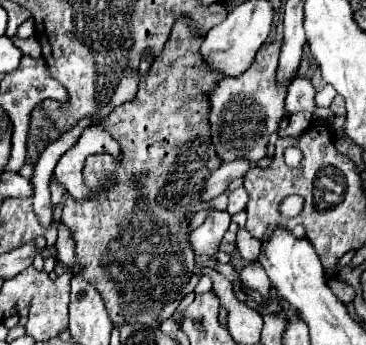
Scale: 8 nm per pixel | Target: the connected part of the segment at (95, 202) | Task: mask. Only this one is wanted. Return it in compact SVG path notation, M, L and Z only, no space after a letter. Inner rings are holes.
M185 16L173 24L163 52L155 58L145 78L139 80L137 96L131 102L121 104L101 122L103 130L119 142L121 158L117 160L109 154L89 156L83 168L83 182L95 194L83 200L67 196L63 202L61 220L69 226L77 242L75 258L81 266L79 272L71 266L63 266L63 272L91 282L105 300L109 316L117 326L123 326L125 322L139 322L159 328L157 316L161 308L175 302L193 276L195 254L191 248L191 228L185 214L201 204L201 192L209 174L221 166L221 158L211 142L209 94L225 78L225 74L211 70L201 58L199 48L203 38L205 36L189 26ZM107 180L111 180L111 186L105 186Z

